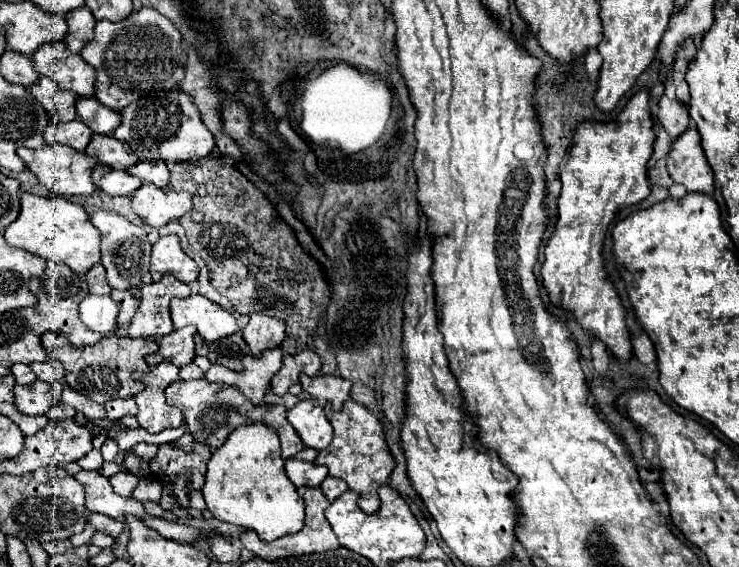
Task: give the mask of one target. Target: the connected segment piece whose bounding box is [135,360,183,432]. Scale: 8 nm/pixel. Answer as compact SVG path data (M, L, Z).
M169 360L157 364L151 370L151 386L135 396L135 402L139 406L137 420L147 432L163 432L167 428L179 428L183 424L183 414L177 408L169 406L163 396L165 386L173 382L171 378L165 378L165 370L169 366Z

